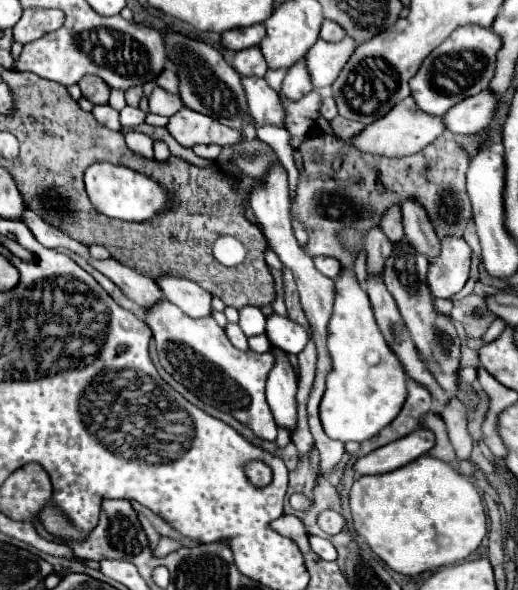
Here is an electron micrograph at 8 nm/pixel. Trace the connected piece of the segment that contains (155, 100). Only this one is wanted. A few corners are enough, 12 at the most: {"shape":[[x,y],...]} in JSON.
{"shape":[[156,87],[150,97],[150,113],[170,117],[184,103]]}

